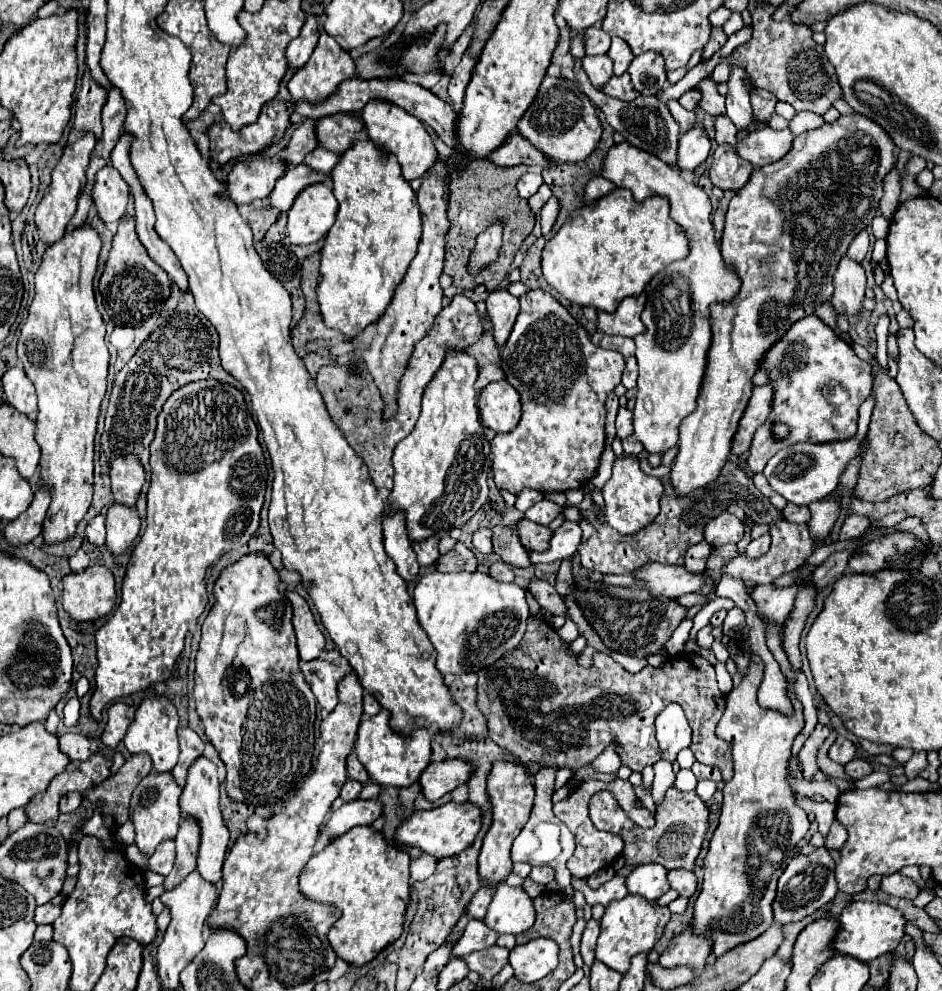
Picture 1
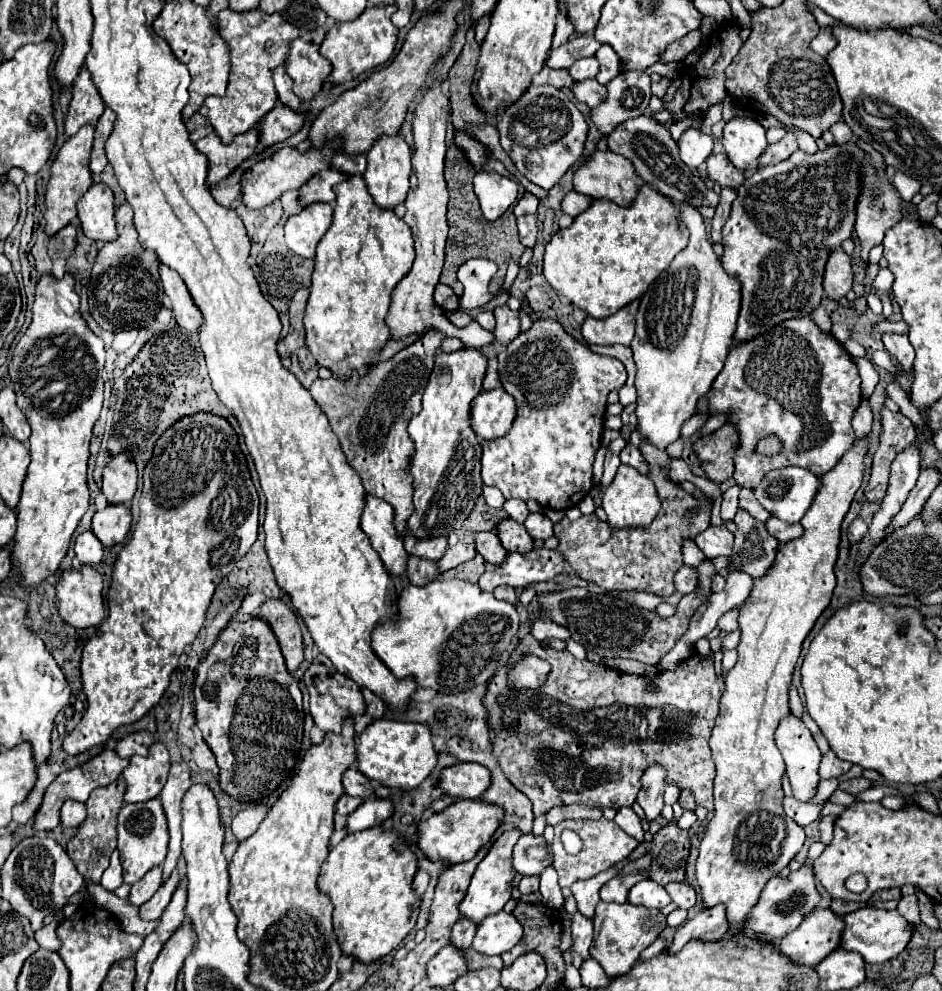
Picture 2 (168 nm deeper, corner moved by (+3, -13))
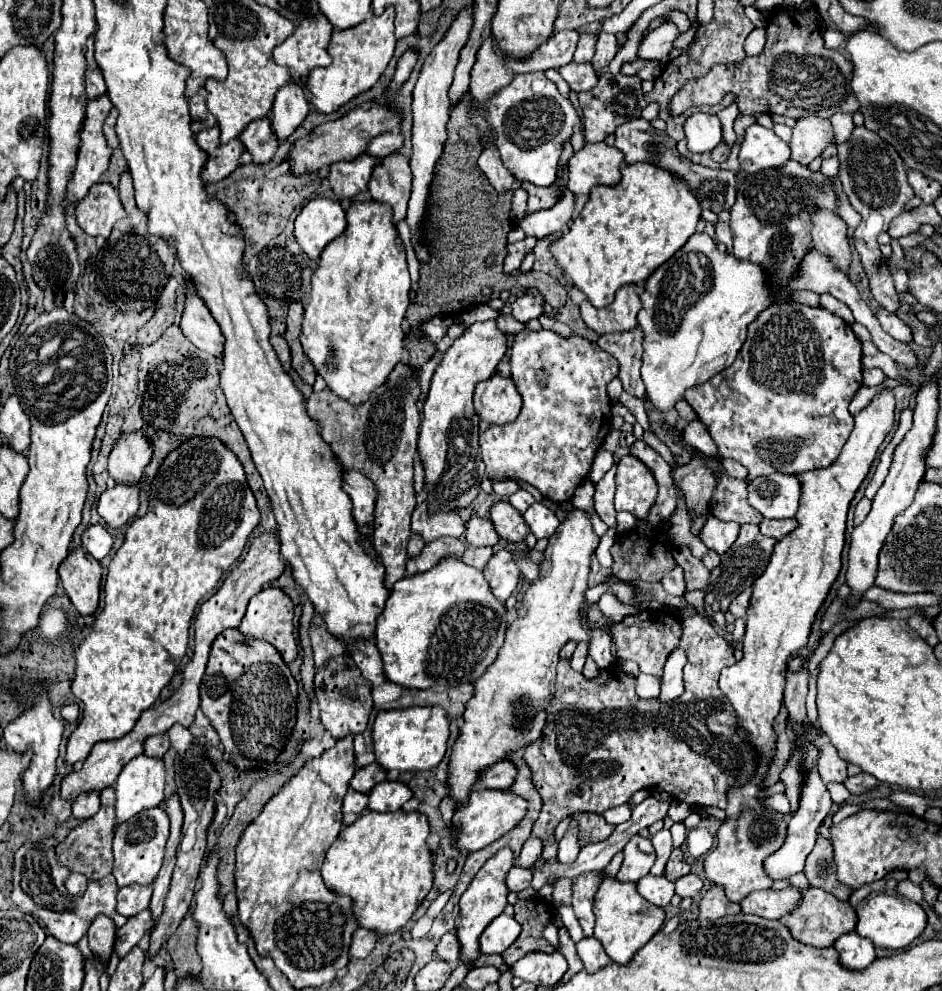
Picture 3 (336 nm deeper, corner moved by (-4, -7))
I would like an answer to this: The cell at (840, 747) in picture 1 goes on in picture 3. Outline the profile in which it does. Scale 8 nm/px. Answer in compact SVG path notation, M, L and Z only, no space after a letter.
M831 744L821 748L819 760L817 760L817 770L825 784L843 782L847 778L847 762L839 758L837 750Z

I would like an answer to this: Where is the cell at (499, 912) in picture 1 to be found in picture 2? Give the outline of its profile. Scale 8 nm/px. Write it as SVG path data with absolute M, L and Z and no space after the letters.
M500 910L484 918L484 922L480 922L472 948L488 956L504 954L510 948L514 948L522 940L522 936L524 936L524 928L516 920L516 916Z

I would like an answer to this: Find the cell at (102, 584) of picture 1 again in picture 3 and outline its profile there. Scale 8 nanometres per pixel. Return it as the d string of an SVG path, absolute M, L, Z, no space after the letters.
M83 546L73 548L63 560L59 566L59 578L79 614L87 616L97 610L101 566Z

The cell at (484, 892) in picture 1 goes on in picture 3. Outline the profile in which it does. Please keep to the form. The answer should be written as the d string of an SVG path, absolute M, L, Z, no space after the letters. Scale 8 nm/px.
M447 932L441 938L441 942L437 944L437 958L449 962L451 966L457 964L457 960L459 960L459 942L457 942L453 932Z

